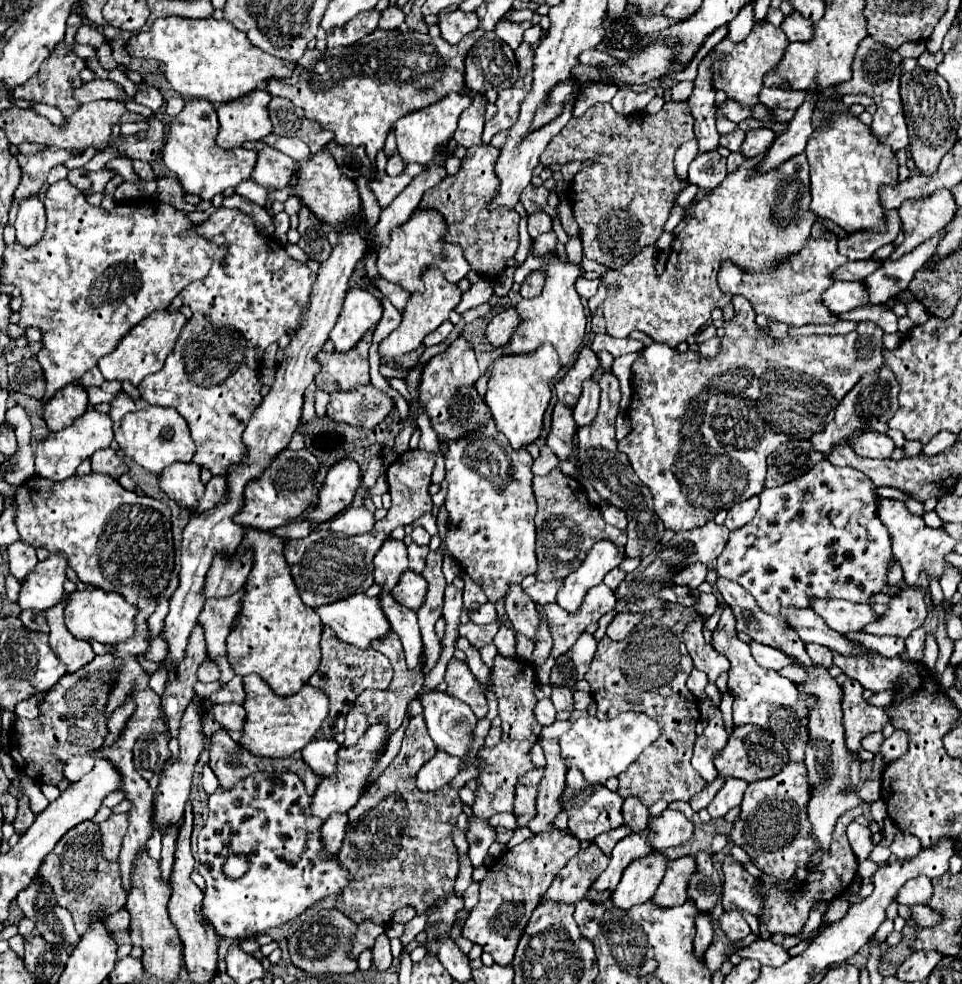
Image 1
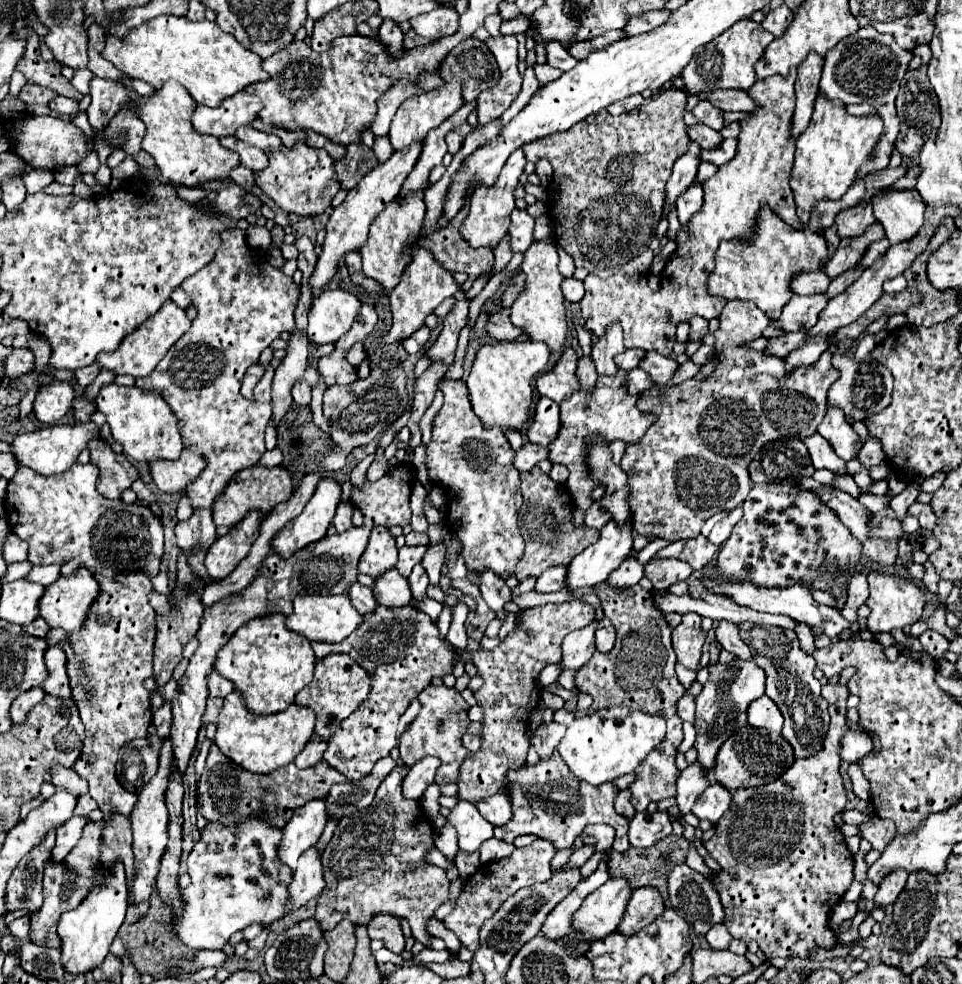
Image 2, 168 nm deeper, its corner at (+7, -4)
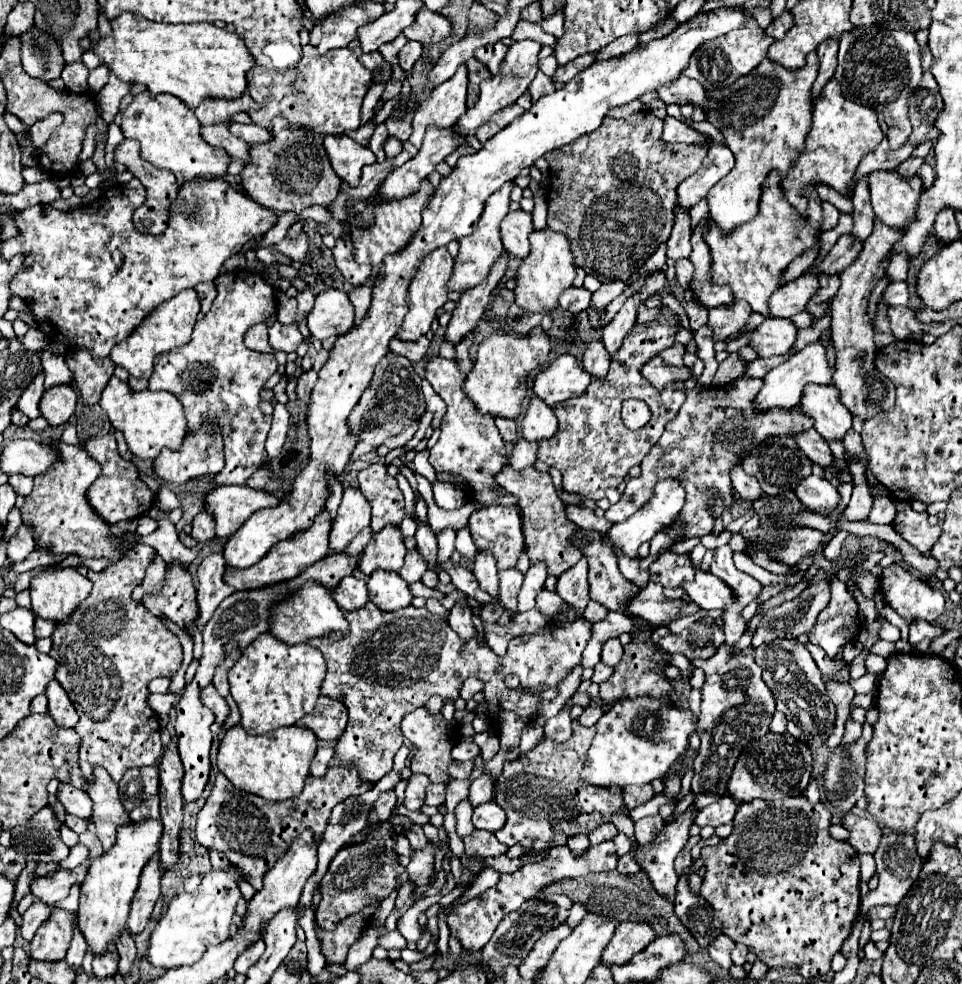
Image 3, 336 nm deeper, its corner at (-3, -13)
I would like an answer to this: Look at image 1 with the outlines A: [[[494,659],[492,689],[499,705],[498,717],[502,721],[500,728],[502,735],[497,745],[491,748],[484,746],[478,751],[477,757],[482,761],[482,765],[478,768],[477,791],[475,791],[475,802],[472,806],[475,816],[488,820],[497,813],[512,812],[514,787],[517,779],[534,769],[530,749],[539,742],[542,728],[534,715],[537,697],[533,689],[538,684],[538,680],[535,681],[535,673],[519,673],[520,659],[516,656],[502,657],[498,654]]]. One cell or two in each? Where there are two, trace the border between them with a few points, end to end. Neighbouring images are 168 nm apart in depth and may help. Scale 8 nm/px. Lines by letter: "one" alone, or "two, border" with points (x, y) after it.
A: one

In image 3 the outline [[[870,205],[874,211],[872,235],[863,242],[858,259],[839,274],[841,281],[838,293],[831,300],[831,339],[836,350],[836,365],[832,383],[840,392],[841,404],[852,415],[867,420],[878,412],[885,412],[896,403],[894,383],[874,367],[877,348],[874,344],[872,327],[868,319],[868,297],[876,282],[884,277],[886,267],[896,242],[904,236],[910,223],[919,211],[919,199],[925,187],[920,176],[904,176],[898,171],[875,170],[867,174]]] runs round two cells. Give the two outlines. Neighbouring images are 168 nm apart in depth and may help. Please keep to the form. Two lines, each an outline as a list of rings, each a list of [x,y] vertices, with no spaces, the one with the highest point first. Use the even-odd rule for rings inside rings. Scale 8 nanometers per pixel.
[[[880,169],[869,172],[867,181],[870,205],[875,217],[891,228],[907,230],[910,223],[915,220],[916,211],[919,211],[919,199],[922,191],[925,190],[918,173],[914,176],[904,176],[896,169],[891,171]]]
[[[874,217],[872,235],[863,242],[858,259],[839,274],[840,288],[831,300],[831,339],[836,350],[836,365],[831,381],[840,392],[841,404],[844,404],[852,415],[860,416],[863,421],[878,412],[890,410],[896,403],[894,383],[874,367],[877,348],[874,344],[867,308],[870,292],[876,282],[884,277],[891,255],[894,254],[892,250],[904,234],[905,230],[891,228]]]

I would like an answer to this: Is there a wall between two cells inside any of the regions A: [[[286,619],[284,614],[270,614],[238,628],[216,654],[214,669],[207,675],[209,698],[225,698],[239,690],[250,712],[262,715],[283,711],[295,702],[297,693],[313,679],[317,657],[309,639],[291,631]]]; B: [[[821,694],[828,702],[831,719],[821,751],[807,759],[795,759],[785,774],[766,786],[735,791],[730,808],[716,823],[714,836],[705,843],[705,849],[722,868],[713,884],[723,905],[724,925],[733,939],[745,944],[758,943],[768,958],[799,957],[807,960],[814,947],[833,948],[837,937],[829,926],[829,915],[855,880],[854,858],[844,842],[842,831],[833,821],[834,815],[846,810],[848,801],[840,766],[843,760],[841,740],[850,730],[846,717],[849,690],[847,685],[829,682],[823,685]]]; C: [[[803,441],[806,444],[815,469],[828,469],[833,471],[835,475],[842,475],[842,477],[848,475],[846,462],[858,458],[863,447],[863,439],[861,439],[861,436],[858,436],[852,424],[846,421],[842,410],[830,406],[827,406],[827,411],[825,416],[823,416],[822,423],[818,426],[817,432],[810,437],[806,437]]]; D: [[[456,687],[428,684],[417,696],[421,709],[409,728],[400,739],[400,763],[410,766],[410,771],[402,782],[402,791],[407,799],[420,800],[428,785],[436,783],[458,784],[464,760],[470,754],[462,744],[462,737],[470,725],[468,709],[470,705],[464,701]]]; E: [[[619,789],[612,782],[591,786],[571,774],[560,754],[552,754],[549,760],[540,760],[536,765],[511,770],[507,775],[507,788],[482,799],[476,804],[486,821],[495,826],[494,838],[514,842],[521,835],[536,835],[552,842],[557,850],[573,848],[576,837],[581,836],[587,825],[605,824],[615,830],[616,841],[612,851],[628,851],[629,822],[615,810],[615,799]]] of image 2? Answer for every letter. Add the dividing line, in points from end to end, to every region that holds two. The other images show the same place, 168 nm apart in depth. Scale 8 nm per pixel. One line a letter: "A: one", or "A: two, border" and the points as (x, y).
A: two, border (213, 669), (229, 680), (235, 689)
B: one
C: two, border (816, 432), (832, 447), (846, 461)
D: two, border (410, 766), (423, 756), (432, 755), (436, 757), (441, 764), (437, 769), (435, 781)
E: two, border (507, 788), (512, 814), (507, 822), (495, 826)

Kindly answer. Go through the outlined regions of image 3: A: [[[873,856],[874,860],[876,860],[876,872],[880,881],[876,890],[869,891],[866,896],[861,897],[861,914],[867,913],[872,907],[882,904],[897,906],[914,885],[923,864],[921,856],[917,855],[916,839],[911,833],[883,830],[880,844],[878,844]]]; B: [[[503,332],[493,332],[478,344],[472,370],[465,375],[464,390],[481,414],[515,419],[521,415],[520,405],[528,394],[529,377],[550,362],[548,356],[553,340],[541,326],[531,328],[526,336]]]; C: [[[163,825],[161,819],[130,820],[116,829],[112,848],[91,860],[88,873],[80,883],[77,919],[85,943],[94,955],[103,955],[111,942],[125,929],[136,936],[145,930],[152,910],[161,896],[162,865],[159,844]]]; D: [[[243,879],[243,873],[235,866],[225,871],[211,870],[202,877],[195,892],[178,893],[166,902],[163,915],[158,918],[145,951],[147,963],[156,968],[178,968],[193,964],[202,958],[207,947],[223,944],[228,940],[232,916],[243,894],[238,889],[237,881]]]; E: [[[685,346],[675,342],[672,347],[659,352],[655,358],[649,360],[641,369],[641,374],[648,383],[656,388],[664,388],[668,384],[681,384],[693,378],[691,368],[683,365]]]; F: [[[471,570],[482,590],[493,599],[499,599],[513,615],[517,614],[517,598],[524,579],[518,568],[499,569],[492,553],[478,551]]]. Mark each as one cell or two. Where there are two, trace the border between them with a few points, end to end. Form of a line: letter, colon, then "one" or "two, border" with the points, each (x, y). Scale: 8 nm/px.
A: one
B: one
C: two, border (158, 853), (140, 872), (137, 887), (131, 897), (127, 929)
D: one
E: two, border (658, 354), (665, 362), (673, 366), (682, 365)
F: two, border (499, 569), (498, 584), (499, 598)

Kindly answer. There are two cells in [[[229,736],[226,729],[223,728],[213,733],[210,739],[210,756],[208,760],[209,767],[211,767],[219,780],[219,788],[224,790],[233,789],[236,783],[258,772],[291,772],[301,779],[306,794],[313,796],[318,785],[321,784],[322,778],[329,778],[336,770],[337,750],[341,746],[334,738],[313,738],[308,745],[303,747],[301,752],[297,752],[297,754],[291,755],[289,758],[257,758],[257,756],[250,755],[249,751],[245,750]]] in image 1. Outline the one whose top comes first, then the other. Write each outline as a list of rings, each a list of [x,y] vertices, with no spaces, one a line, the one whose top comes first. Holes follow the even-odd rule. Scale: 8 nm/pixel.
[[[219,729],[216,733],[213,733],[211,737],[210,745],[210,756],[208,760],[208,765],[211,767],[213,773],[217,776],[218,785],[220,789],[230,790],[236,786],[236,783],[241,782],[241,780],[248,778],[248,776],[254,775],[258,772],[291,772],[295,773],[301,779],[302,786],[306,791],[306,794],[313,796],[318,785],[321,784],[321,776],[314,773],[309,765],[303,761],[300,752],[291,755],[289,758],[257,758],[249,754],[249,751],[245,750],[238,742],[234,741],[229,737],[226,729]]]
[[[313,738],[303,747],[301,758],[321,778],[329,778],[336,770],[337,750],[340,746],[334,738]]]

